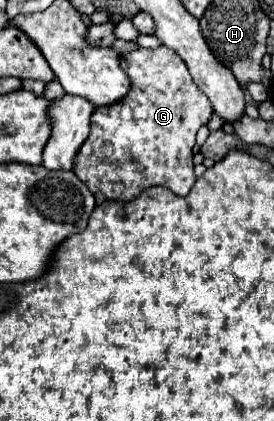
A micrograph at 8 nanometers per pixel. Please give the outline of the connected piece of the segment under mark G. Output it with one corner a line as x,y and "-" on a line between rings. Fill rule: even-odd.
166,47
156,49
136,49
120,57
120,67
130,75
132,87
118,105
96,109
90,117
90,137
78,151
74,161
74,173
92,193
102,193
108,201
130,201
136,199
144,189
162,185
176,195
186,195
194,181
192,149
196,145
196,133
212,117
212,105
208,97
194,85
184,61

